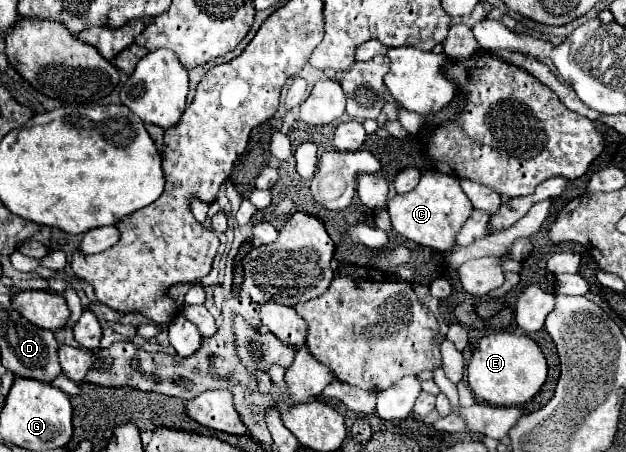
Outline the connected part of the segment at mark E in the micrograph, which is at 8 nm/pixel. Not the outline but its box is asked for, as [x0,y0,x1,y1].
[466,331,548,407]

